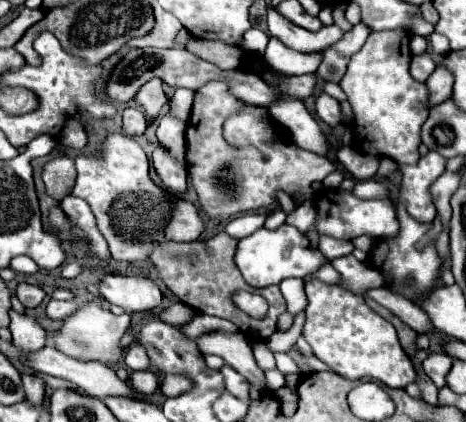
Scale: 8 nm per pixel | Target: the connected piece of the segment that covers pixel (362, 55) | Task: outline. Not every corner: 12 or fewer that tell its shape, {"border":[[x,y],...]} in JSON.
{"border":[[409,30],[371,32],[339,85],[357,152],[419,162]]}

